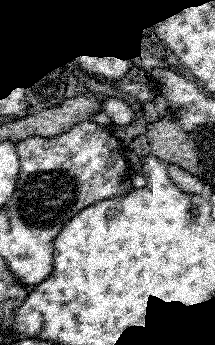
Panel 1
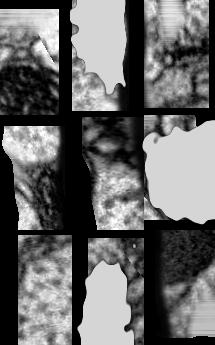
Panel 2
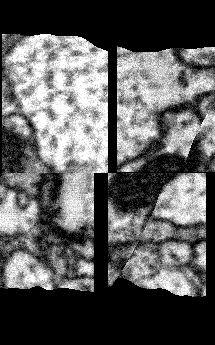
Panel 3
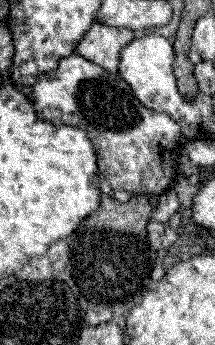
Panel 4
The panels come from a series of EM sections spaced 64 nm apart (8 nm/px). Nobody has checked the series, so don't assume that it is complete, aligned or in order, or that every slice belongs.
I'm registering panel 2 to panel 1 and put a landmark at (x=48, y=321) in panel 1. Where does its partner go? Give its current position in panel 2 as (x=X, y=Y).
(x=116, y=202)

